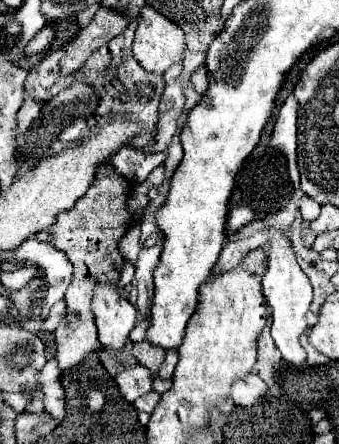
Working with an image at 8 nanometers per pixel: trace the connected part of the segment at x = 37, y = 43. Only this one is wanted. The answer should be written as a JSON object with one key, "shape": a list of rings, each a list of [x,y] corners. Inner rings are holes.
{"shape":[[[47,24],[47,28],[43,28],[43,32],[39,32],[39,36],[35,36],[35,40],[31,40],[31,44],[27,44],[25,48],[25,54],[31,56],[31,54],[39,54],[39,52],[45,52],[53,40],[55,32],[53,28]]]}

